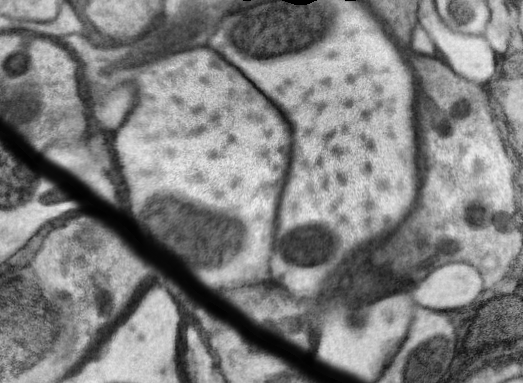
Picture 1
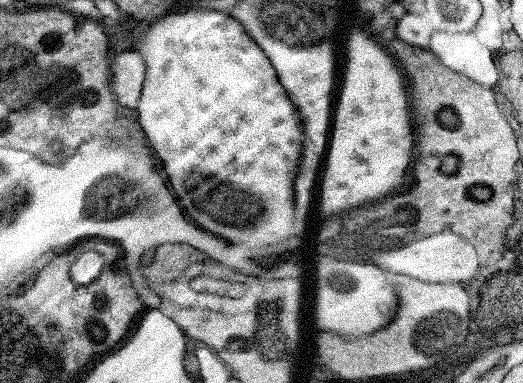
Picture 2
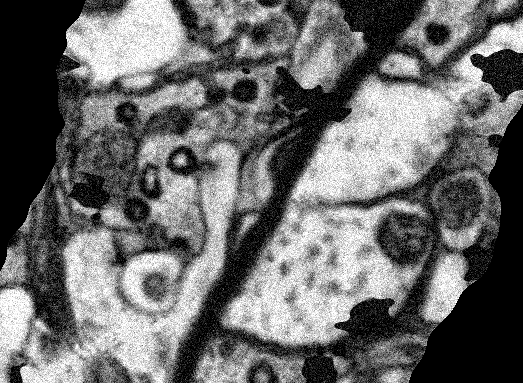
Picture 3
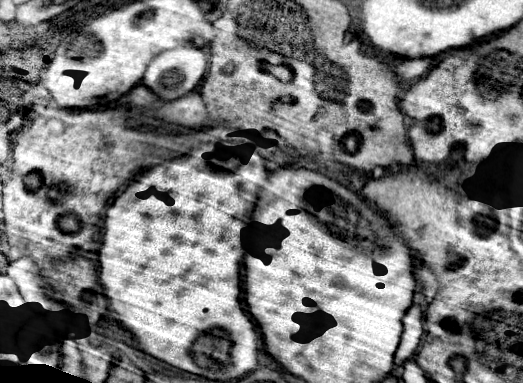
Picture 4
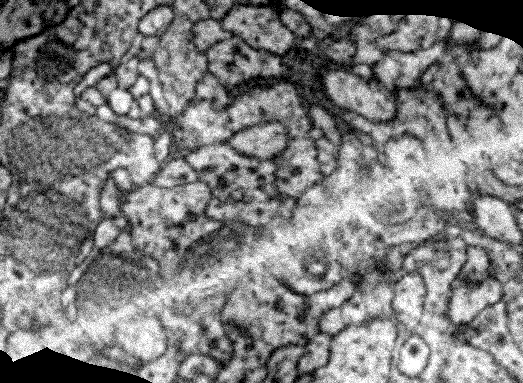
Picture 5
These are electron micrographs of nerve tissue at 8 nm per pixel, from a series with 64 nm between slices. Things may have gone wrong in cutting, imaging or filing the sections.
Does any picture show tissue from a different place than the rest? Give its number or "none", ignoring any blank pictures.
5

